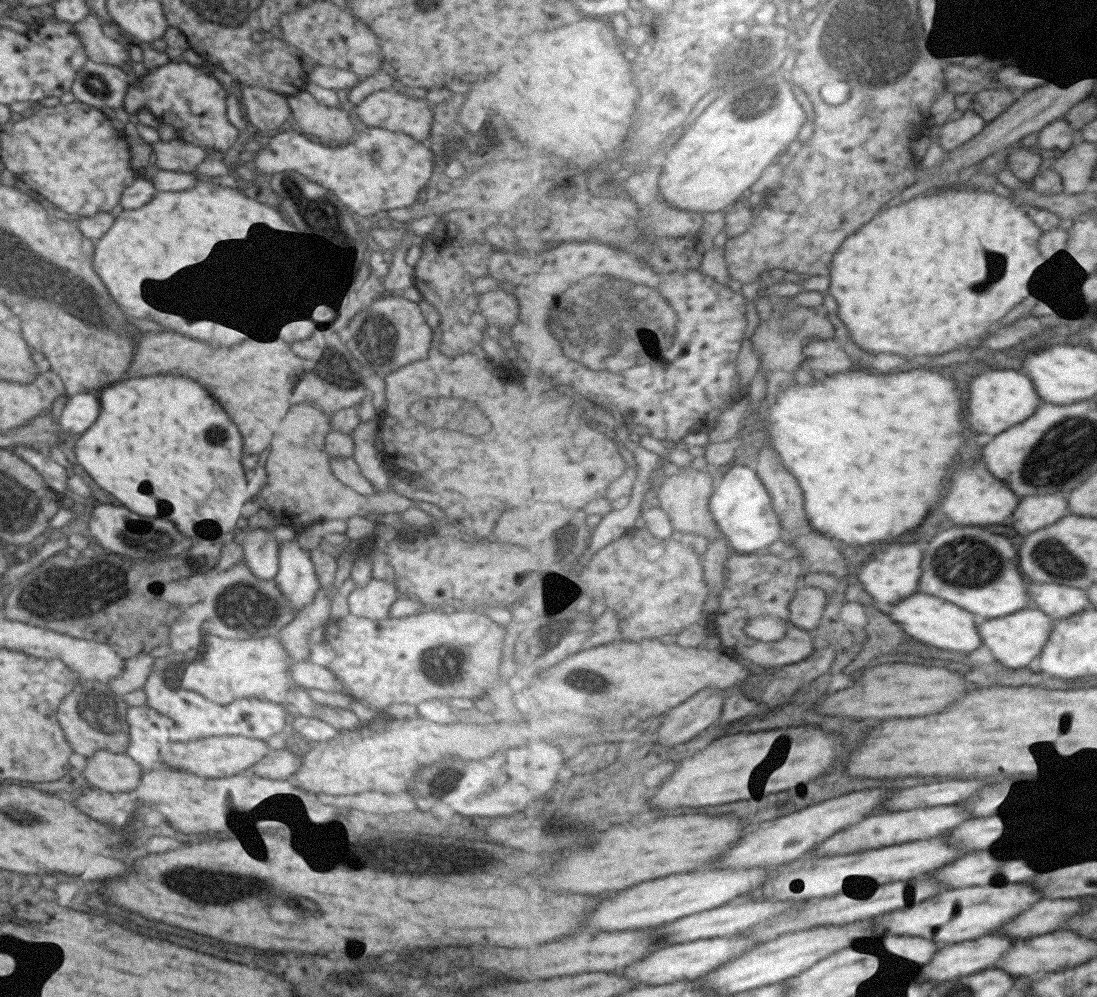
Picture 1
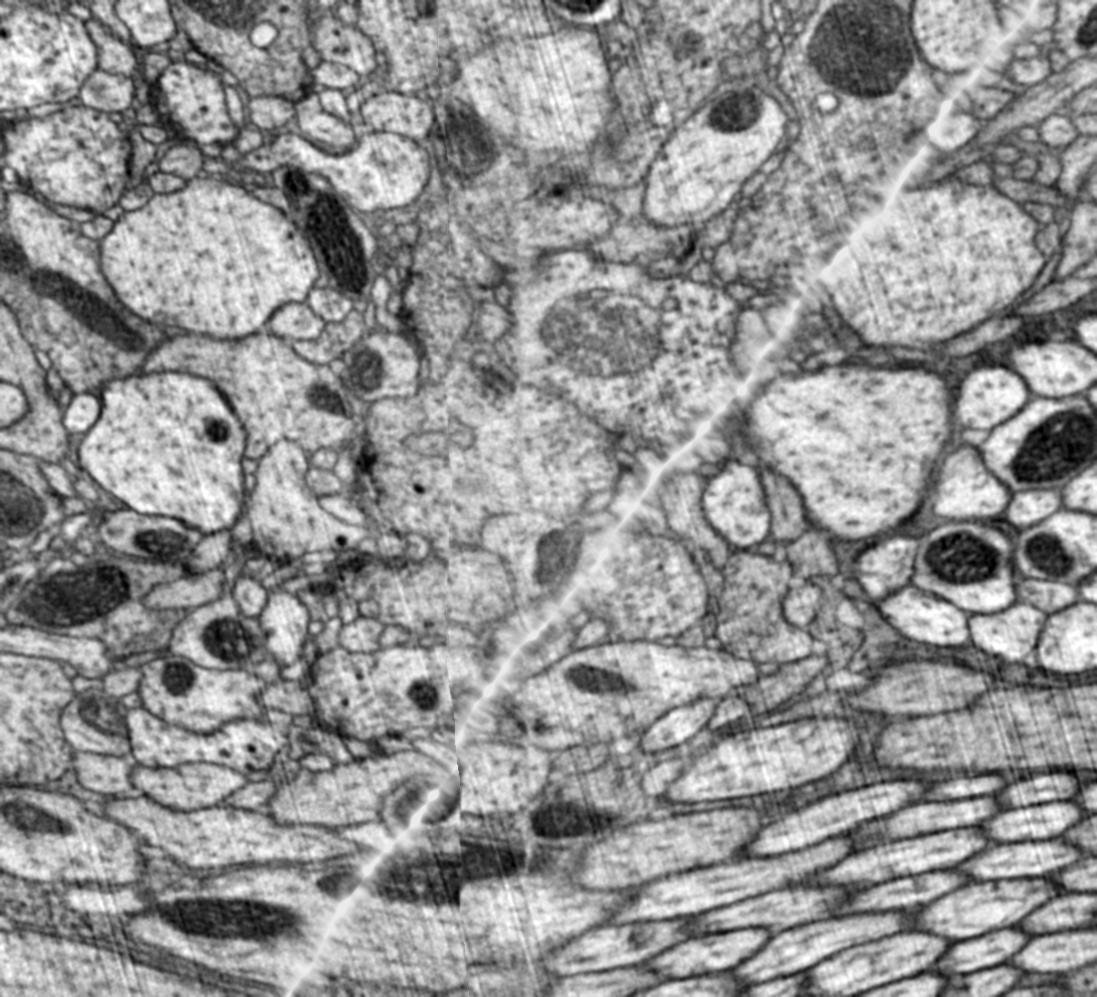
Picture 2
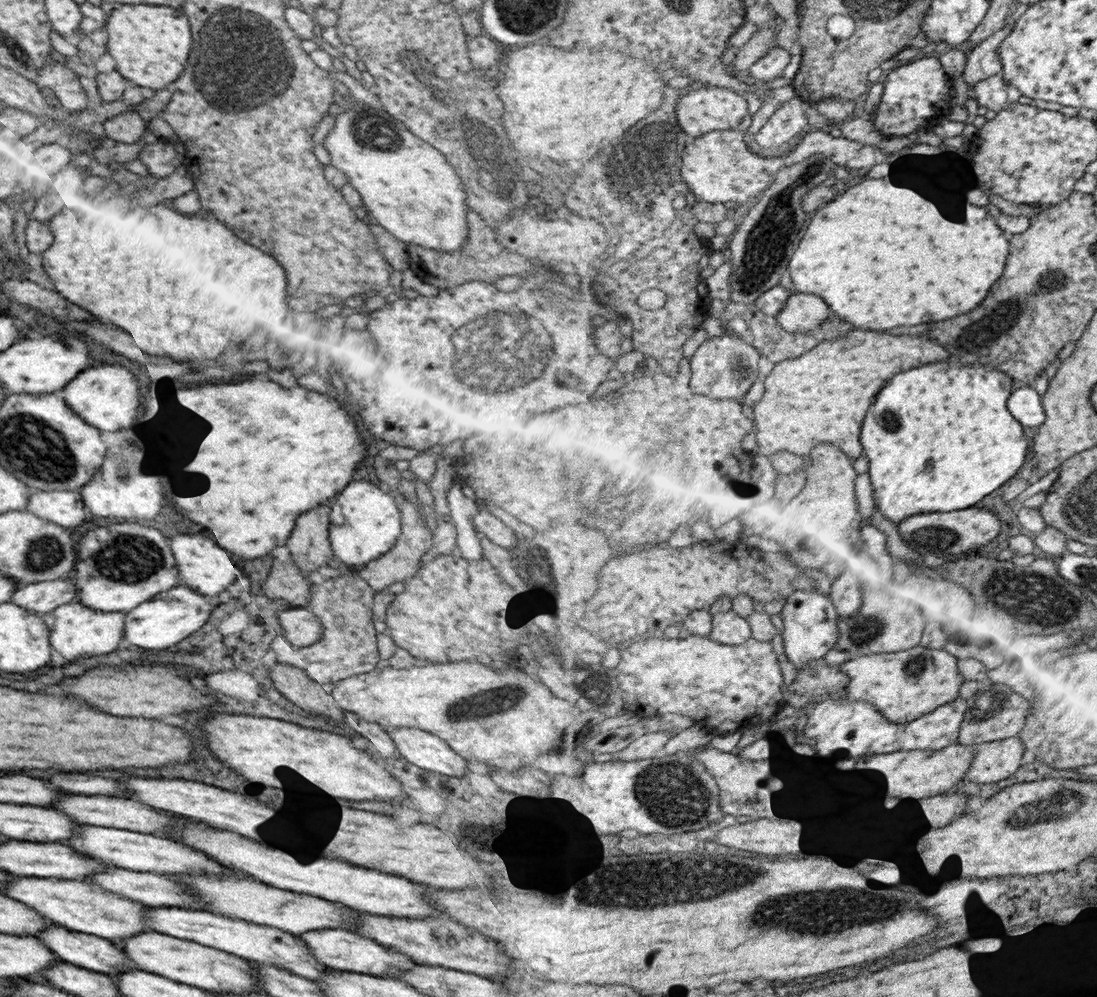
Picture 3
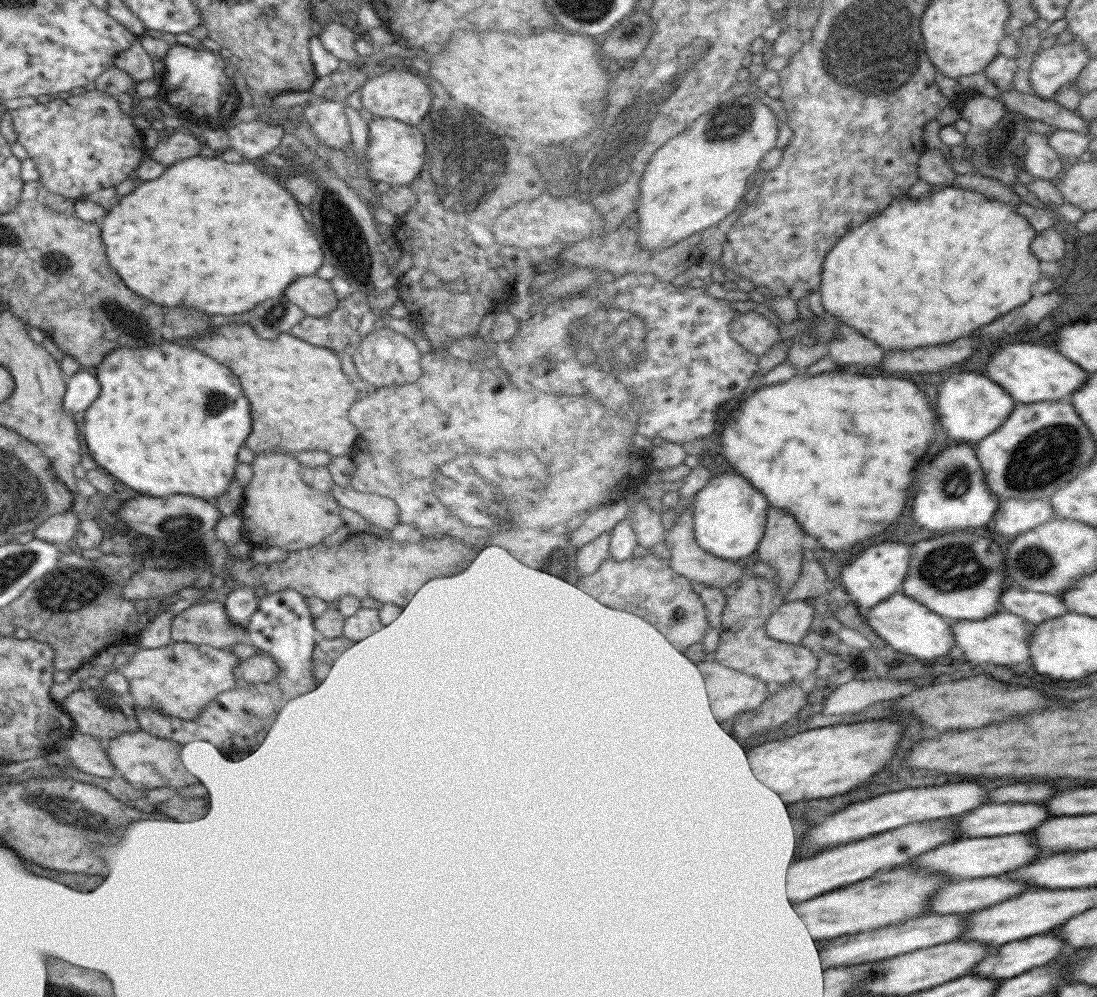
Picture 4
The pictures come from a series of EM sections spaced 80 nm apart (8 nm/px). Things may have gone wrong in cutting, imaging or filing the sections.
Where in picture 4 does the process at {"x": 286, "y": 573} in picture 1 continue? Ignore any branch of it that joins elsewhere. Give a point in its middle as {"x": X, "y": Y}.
{"x": 262, "y": 718}

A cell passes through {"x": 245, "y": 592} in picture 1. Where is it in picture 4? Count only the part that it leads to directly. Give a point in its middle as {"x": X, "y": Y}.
{"x": 205, "y": 624}

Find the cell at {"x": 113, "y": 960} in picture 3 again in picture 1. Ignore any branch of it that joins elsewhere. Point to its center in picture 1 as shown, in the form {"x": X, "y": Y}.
{"x": 953, "y": 961}

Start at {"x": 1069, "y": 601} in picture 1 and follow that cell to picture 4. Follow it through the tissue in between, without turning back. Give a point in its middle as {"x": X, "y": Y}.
{"x": 1037, "y": 608}

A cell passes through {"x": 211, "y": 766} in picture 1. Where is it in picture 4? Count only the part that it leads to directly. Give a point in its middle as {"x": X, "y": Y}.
{"x": 146, "y": 762}

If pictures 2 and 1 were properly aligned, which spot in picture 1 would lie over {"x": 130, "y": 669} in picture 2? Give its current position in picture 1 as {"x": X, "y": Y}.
{"x": 127, "y": 667}

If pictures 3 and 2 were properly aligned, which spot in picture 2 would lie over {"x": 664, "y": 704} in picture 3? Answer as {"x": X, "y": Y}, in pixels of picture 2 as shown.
{"x": 425, "y": 715}

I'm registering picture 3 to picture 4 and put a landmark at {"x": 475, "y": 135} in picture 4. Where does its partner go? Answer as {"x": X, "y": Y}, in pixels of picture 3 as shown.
{"x": 634, "y": 147}

